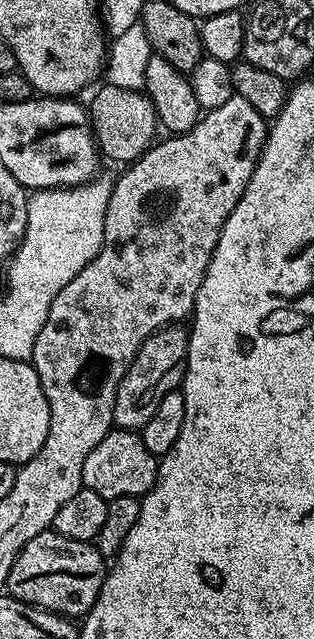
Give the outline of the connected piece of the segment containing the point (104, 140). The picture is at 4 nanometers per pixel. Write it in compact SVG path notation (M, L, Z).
M103 83L94 93L95 98L89 104L89 116L95 131L95 144L106 160L108 157L111 161L130 163L156 144L155 129L160 128L159 117L146 92L125 90L124 87Z

